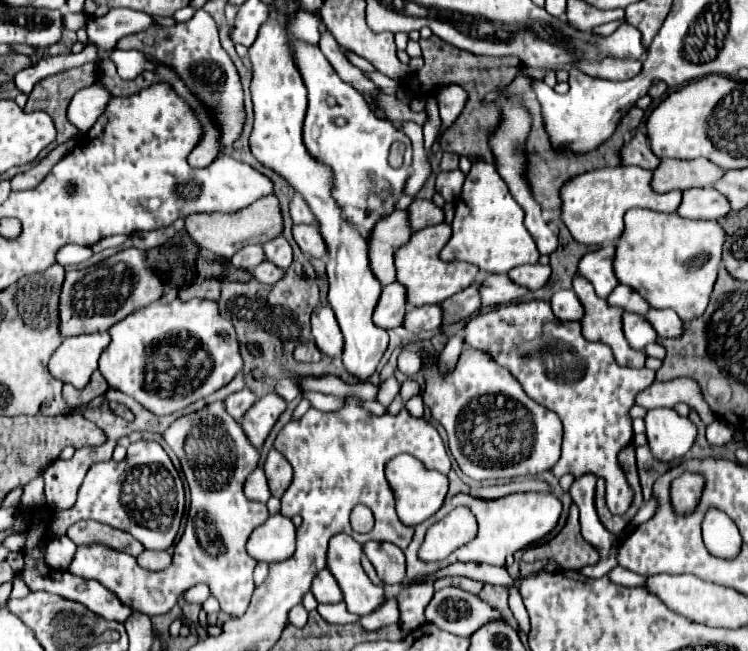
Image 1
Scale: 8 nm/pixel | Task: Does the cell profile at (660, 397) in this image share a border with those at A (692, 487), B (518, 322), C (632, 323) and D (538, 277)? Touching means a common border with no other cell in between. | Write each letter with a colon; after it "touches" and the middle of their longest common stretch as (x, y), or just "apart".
A: apart
B: touches (642, 391)
C: apart
D: apart

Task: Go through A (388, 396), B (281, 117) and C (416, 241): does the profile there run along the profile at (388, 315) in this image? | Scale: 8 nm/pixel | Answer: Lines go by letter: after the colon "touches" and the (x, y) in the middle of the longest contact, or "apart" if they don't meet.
A: apart
B: touches (373, 313)
C: touches (406, 291)

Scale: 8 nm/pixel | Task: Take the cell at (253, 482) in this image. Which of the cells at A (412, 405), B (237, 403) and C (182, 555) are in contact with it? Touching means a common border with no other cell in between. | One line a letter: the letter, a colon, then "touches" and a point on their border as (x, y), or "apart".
A: apart
B: apart
C: touches (246, 494)

